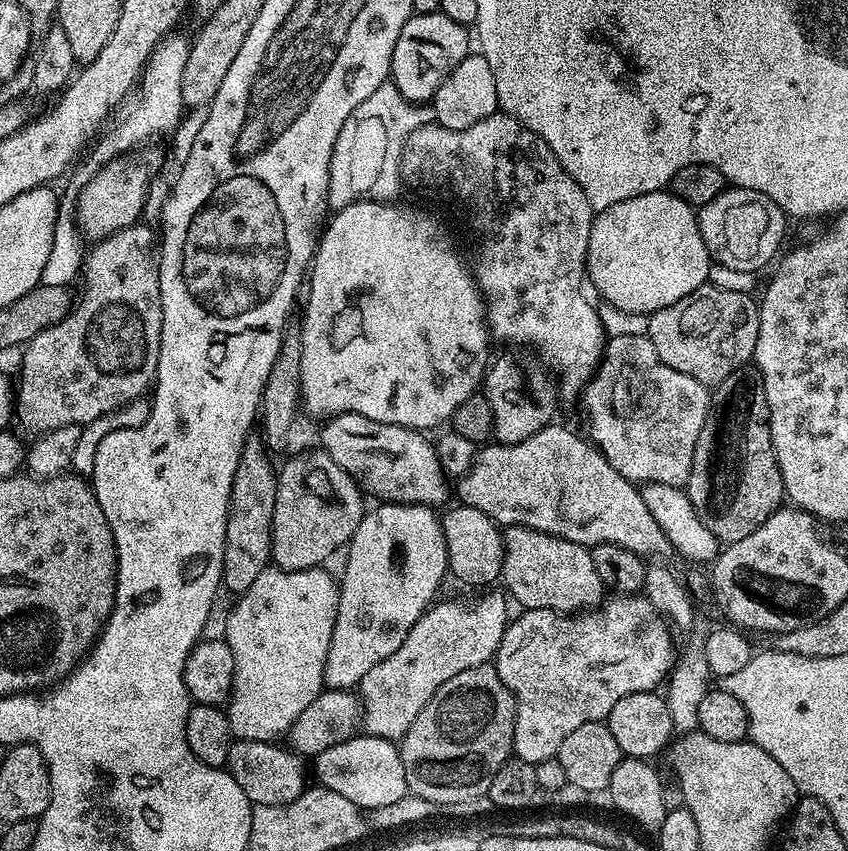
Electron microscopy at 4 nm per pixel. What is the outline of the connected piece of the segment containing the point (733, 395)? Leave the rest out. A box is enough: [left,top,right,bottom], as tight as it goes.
[686,366,785,546]

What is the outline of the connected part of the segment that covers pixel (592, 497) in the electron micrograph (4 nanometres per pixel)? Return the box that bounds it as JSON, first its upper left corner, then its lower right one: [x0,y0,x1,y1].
[455,422,670,558]

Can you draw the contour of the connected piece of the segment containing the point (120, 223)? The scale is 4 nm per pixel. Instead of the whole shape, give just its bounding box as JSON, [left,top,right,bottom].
[74,150,160,241]

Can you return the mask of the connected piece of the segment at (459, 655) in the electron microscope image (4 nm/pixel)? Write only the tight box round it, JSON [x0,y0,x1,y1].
[358,590,510,742]

